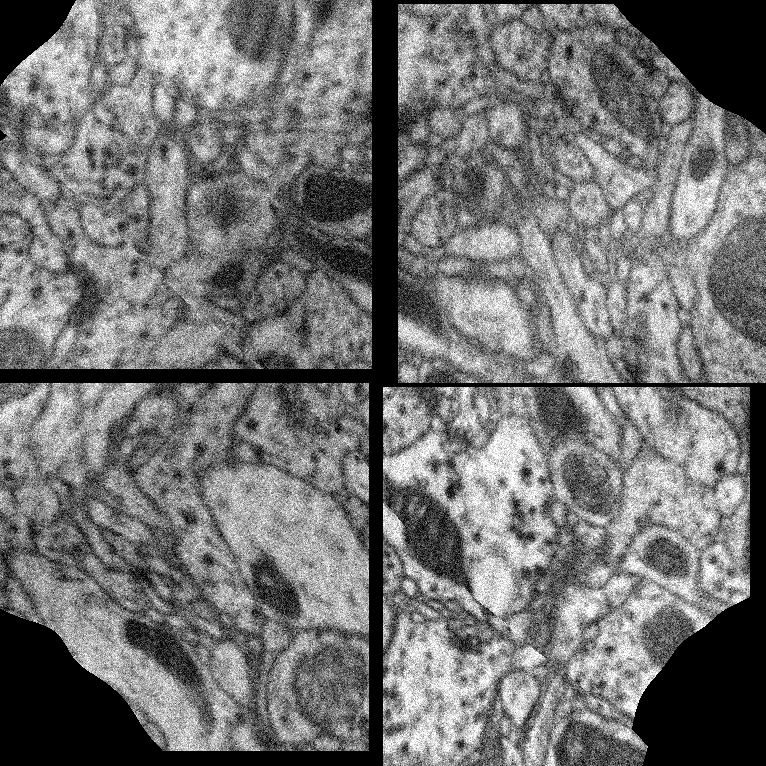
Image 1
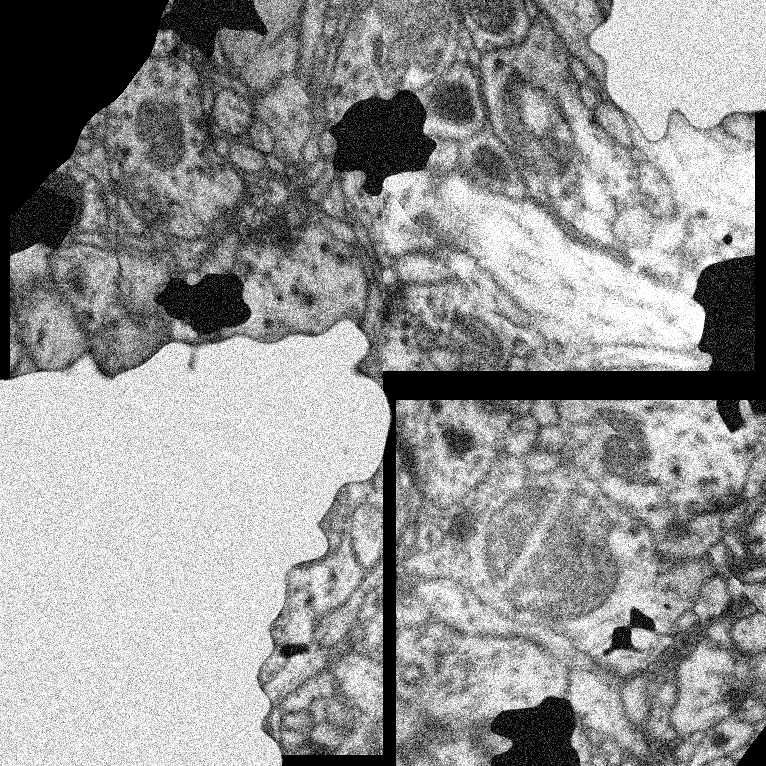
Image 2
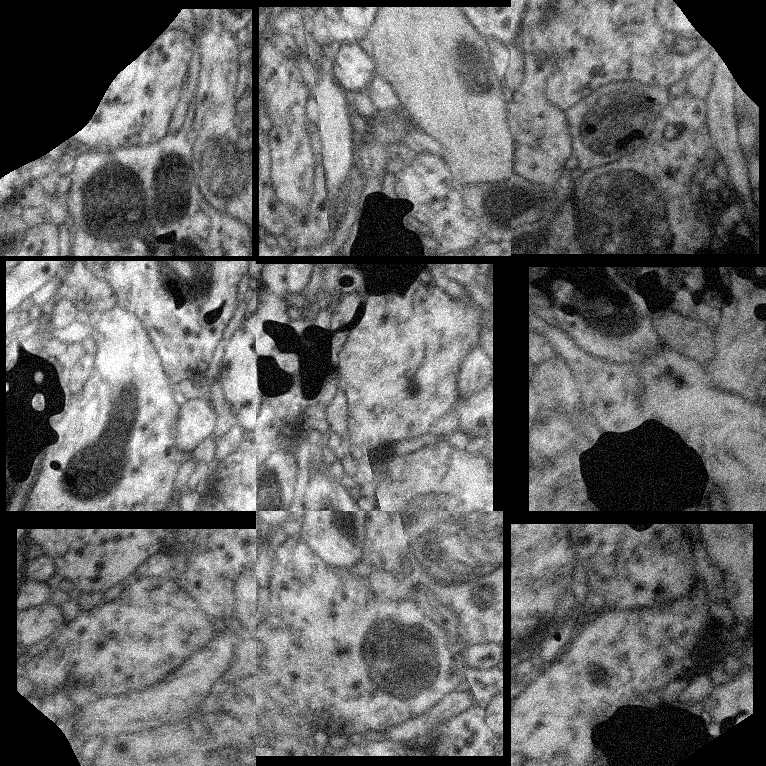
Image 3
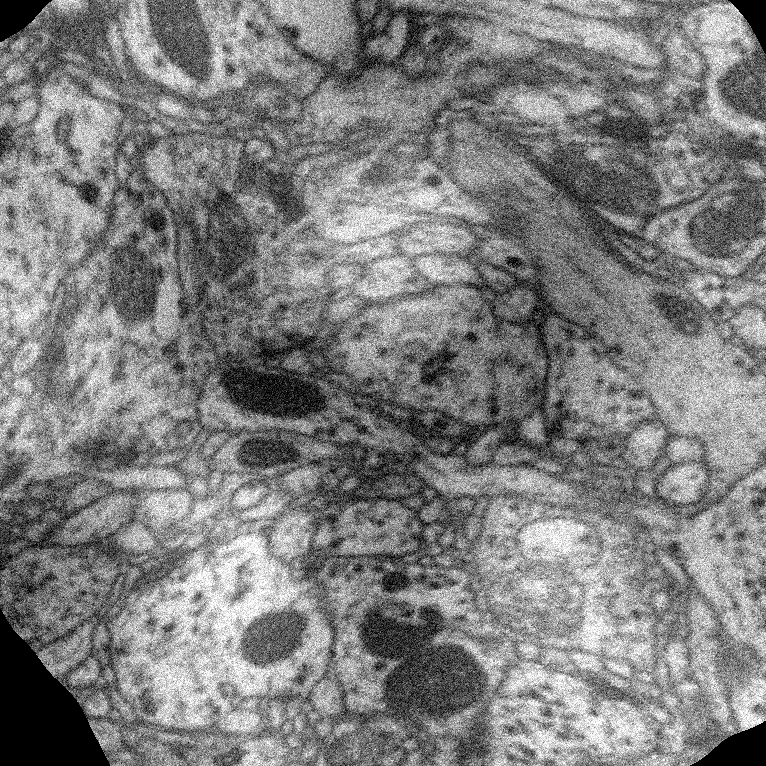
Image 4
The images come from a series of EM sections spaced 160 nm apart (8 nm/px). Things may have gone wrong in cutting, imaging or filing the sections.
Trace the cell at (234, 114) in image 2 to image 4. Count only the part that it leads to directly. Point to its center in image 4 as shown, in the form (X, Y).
(686, 485)

